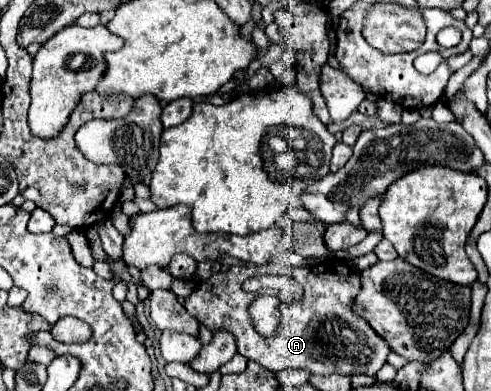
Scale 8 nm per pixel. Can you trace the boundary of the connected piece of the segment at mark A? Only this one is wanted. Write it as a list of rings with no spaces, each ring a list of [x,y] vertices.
[[[328,259],[312,267],[298,267],[296,281],[304,287],[304,295],[292,309],[280,303],[280,329],[272,339],[264,339],[254,329],[248,305],[254,301],[256,294],[242,289],[242,283],[256,275],[275,274],[271,264],[236,265],[224,273],[212,275],[206,283],[198,283],[196,291],[186,299],[186,309],[194,313],[210,331],[228,331],[236,337],[238,353],[246,359],[262,363],[270,371],[284,369],[304,369],[312,375],[376,375],[378,369],[386,363],[390,347],[366,319],[354,313],[354,299],[362,289],[360,273],[348,267],[340,259]]]

